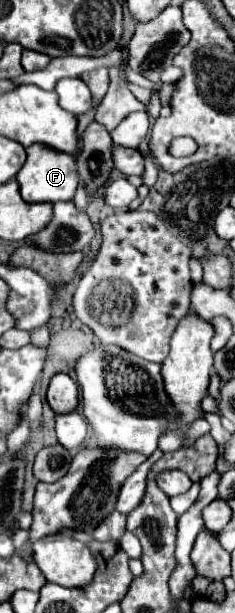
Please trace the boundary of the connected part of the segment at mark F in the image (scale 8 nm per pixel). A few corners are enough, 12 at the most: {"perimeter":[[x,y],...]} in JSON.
{"perimeter":[[34,144],[18,172],[26,202],[72,200],[74,156]]}

